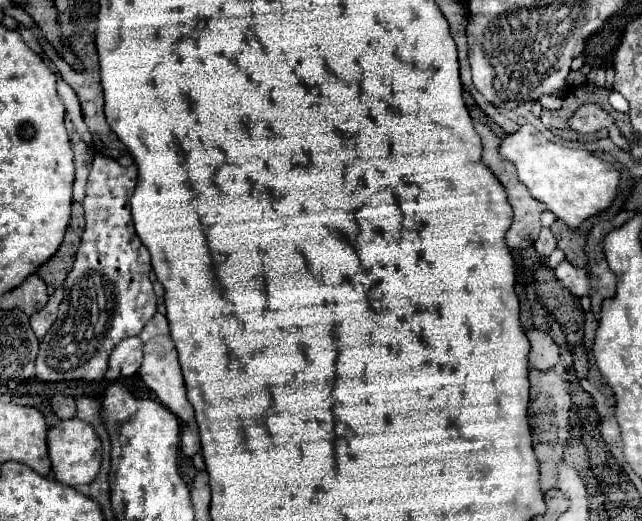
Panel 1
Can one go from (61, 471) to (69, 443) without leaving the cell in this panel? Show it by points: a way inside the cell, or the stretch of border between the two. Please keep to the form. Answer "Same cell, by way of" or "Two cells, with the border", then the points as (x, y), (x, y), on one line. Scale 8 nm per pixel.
Same cell, by way of (57, 456)

